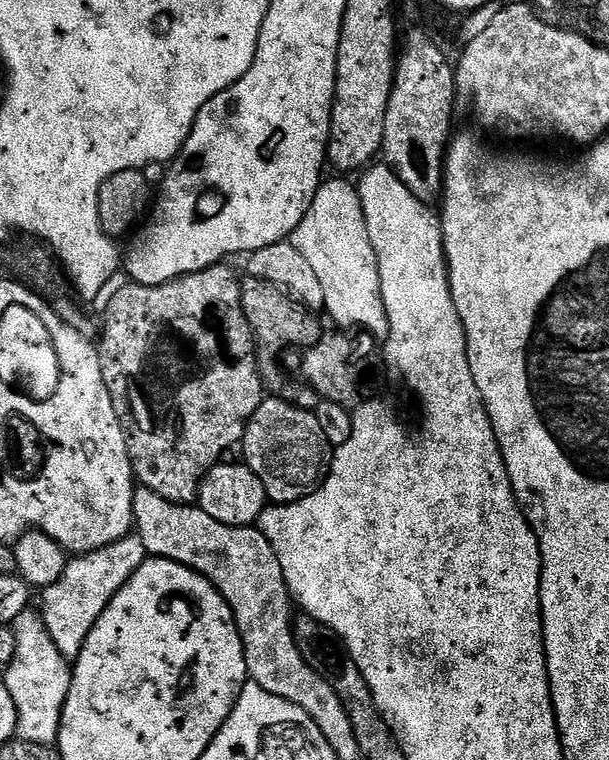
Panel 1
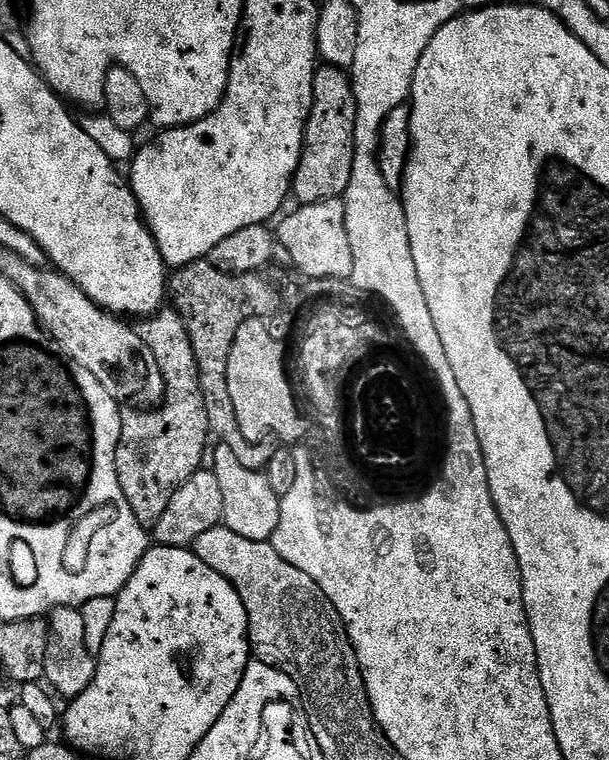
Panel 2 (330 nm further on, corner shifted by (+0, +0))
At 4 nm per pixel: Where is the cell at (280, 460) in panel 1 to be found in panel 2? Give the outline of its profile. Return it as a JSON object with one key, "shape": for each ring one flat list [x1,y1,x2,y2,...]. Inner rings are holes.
{"shape":[[217,443,215,448,210,456,210,471,218,478,218,487,222,490,223,527,234,530,234,534,242,538,250,538,250,542,271,541,274,530,278,530,280,496,274,492,267,475,263,471,246,470,230,446]]}

